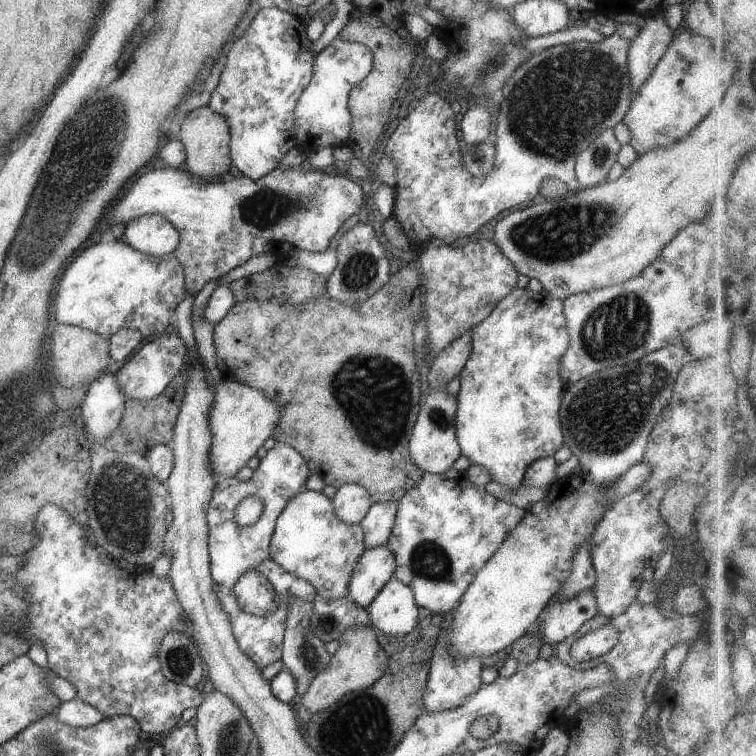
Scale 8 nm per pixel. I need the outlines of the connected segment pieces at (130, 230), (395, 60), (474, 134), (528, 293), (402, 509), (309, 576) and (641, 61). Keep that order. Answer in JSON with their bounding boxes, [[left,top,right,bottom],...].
[[126,215,180,257],[338,15,421,162],[459,104,492,150],[455,287,570,488],[387,474,525,615],[269,489,366,599],[627,13,676,93]]

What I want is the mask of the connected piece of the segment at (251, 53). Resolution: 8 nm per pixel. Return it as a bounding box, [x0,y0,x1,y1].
[207,7,315,180]

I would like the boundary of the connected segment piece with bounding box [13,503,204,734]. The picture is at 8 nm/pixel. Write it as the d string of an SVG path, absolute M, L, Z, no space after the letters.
M52 503L45 504L37 512L35 516L35 532L37 533L35 545L23 554L24 564L20 565L16 572L13 573L17 583L25 587L25 591L29 593L27 617L25 618L25 625L21 630L23 636L31 646L41 644L47 652L48 670L52 670L52 672L61 676L64 680L68 680L77 690L76 698L97 708L105 717L130 715L138 721L141 730L146 732L146 734L164 734L164 732L169 733L174 728L177 728L179 724L183 723L181 719L182 712L187 708L198 708L202 704L204 694L200 688L181 685L168 680L164 676L160 659L157 657L161 642L169 632L189 633L189 622L186 620L182 605L176 596L169 576L161 577L155 575L149 567L139 567L127 563L125 560L115 559L96 543L94 534L92 534L92 530L88 526L80 524L68 512L64 511L62 507Z

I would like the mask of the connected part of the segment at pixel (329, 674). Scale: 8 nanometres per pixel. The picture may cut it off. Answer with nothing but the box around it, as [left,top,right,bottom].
[298,626,389,715]

